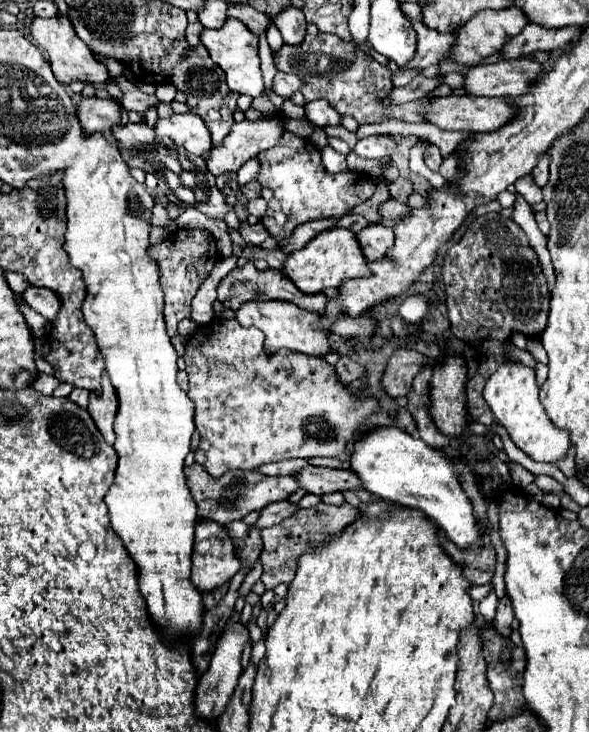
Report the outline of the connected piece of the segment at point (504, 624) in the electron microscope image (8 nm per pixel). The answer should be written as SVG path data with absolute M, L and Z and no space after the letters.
M501 597L499 599L499 605L497 605L497 615L493 619L493 627L503 633L503 635L509 635L511 633L511 623L513 623L513 609L511 609L511 601L509 597Z

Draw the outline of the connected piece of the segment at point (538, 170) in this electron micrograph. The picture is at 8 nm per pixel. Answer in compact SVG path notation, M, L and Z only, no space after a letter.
M547 153L539 159L539 163L537 163L537 167L533 169L531 175L533 175L533 181L535 181L537 187L545 187L547 179L549 179L549 155Z

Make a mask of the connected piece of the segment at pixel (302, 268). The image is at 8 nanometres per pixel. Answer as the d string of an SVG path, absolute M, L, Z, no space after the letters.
M333 227L317 237L313 237L303 249L291 253L283 263L283 273L303 291L303 293L321 293L327 287L339 287L339 283L357 277L369 277L369 263L363 257L355 233L351 229Z

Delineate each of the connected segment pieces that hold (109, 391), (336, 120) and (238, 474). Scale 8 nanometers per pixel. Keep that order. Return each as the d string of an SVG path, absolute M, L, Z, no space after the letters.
M103 373L103 393L97 397L97 395L91 395L89 397L89 407L87 411L91 413L95 425L99 427L101 435L105 437L105 441L109 445L113 445L115 441L115 433L113 433L113 421L115 421L115 415L117 415L117 395L115 395L115 389L111 387L109 383L109 377L107 373Z
M323 99L311 101L305 105L307 119L317 125L317 127L327 127L327 125L341 125L341 115Z
M193 463L191 467L185 467L183 471L185 471L187 487L189 487L189 491L197 503L197 517L217 521L219 525L227 525L231 521L243 519L247 513L259 511L269 503L283 501L289 497L289 493L293 493L299 487L295 477L289 477L289 475L267 477L267 475L257 473L257 471L227 471L219 479L213 479L197 463Z

